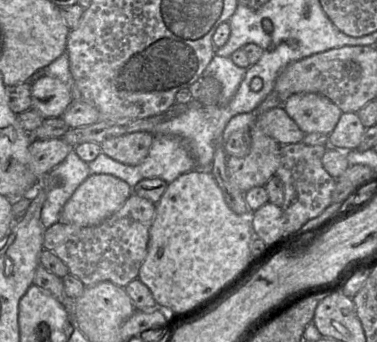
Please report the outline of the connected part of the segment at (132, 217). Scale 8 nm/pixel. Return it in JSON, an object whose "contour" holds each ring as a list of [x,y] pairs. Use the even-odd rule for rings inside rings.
{"contour":[[[132,193],[120,210],[99,225],[52,225],[45,230],[44,249],[56,254],[86,287],[104,281],[125,287],[138,277],[147,256],[149,231],[155,214],[156,204]]]}

